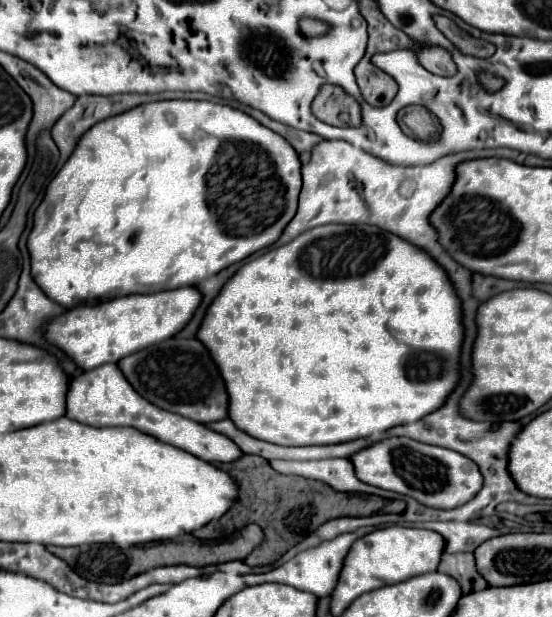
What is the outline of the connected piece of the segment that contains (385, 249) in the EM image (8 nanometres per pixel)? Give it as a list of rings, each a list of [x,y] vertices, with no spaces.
[[[322,225],[322,227],[314,227],[302,235],[298,235],[298,239],[272,249],[260,257],[256,257],[254,261],[246,263],[242,269],[238,269],[234,273],[232,279],[228,279],[228,283],[222,287],[220,295],[214,299],[214,303],[210,305],[210,311],[206,313],[206,319],[200,327],[198,337],[202,339],[202,343],[206,343],[206,347],[210,347],[210,355],[214,355],[214,359],[218,361],[218,369],[222,371],[222,377],[226,379],[226,389],[230,389],[230,419],[236,423],[238,429],[246,431],[248,435],[268,441],[268,443],[276,443],[276,445],[332,445],[332,443],[346,443],[346,441],[354,441],[354,439],[362,439],[362,437],[372,437],[376,433],[384,433],[390,427],[398,427],[398,425],[408,425],[414,423],[434,411],[438,411],[446,399],[452,395],[452,391],[456,389],[456,385],[460,383],[460,355],[462,355],[462,341],[464,341],[464,323],[462,323],[462,301],[456,295],[454,283],[452,279],[446,275],[446,269],[434,261],[434,257],[430,257],[426,251],[422,251],[420,247],[408,243],[406,239],[388,233],[380,227],[374,225]]]

